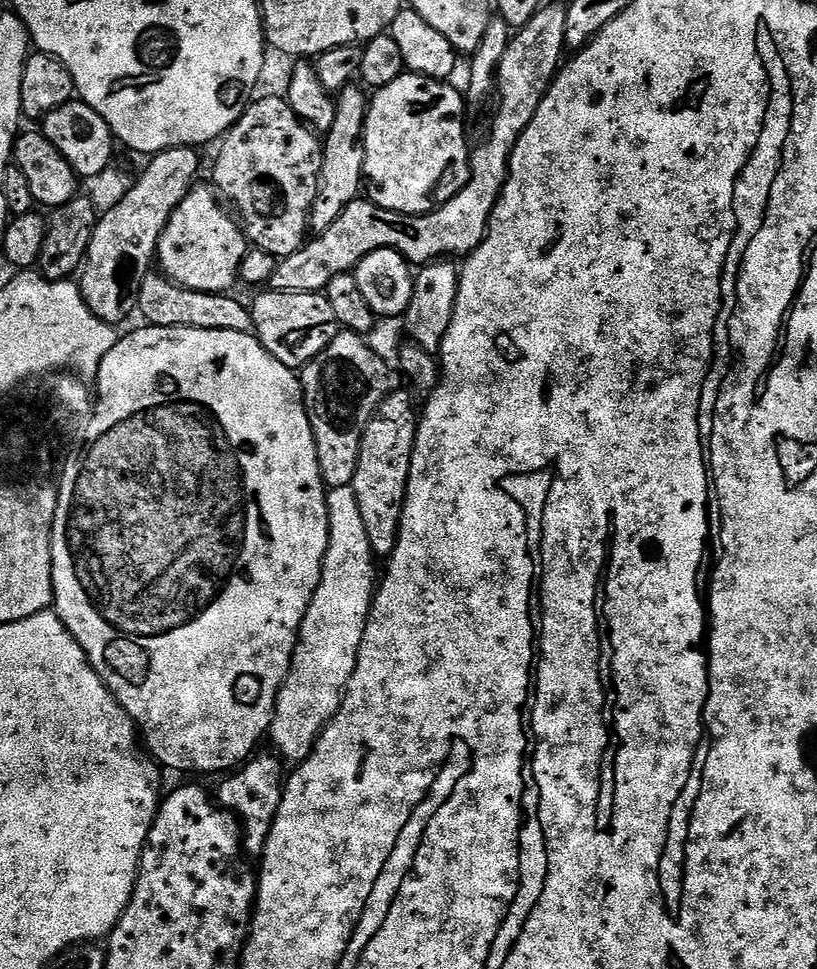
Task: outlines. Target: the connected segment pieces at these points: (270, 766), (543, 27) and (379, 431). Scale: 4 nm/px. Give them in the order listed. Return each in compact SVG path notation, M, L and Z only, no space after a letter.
M253 755L247 763L237 767L231 775L224 778L229 778L229 780L221 782L220 796L218 795L220 807L228 809L240 821L242 848L249 857L253 856L252 858L259 858L264 854L264 847L270 838L270 830L274 826L280 803L284 797L284 785L286 783L285 765L279 755L260 755Z
M545 3L540 11L534 14L534 18L530 18L530 22L513 35L506 46L506 54L502 54L502 62L496 71L495 95L498 97L498 104L500 100L500 109L492 120L492 136L486 137L477 148L475 145L471 149L468 178L464 187L456 195L451 196L445 204L439 205L435 210L424 213L423 216L403 216L401 212L387 212L367 198L357 198L350 206L346 206L346 210L342 210L334 226L330 226L325 232L312 238L316 240L309 239L304 247L299 248L294 254L283 257L277 263L270 281L271 287L278 292L323 293L328 283L338 278L338 274L352 272L356 263L366 254L379 248L393 248L416 266L430 264L441 258L456 258L452 257L456 255L464 258L475 250L488 232L488 219L494 210L496 199L500 197L504 181L508 178L508 159L512 156L512 147L516 145L520 132L526 130L526 126L530 126L530 118L534 118L542 98L548 93L548 87L552 85L552 81L562 67L562 61L566 56L564 43L566 42L567 13L567 7L563 3L561 5Z
M392 392L385 398L384 404L377 406L372 421L362 428L358 464L350 487L354 490L354 498L358 498L366 538L370 538L372 554L376 558L391 556L398 540L417 423L417 413L412 413L407 394Z

